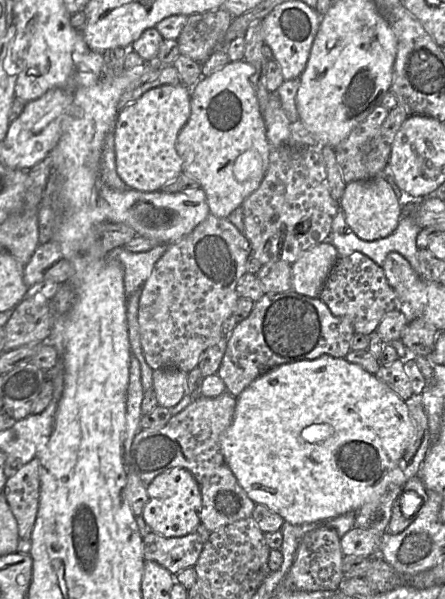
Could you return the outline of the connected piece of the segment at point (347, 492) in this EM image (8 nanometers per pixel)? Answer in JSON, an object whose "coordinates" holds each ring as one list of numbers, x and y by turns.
{"coordinates":[[324,354,313,360,299,360,274,367,254,380,236,397,236,407,231,424,220,438,226,464,247,496,255,503,265,505,291,525,314,523,336,518,348,512,358,512,364,505,379,500,399,477,400,460,414,434,409,403,402,400,383,381,361,366,345,358]]}

